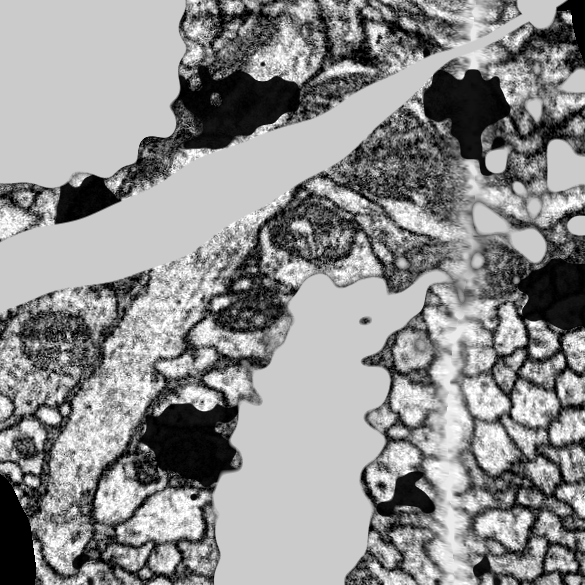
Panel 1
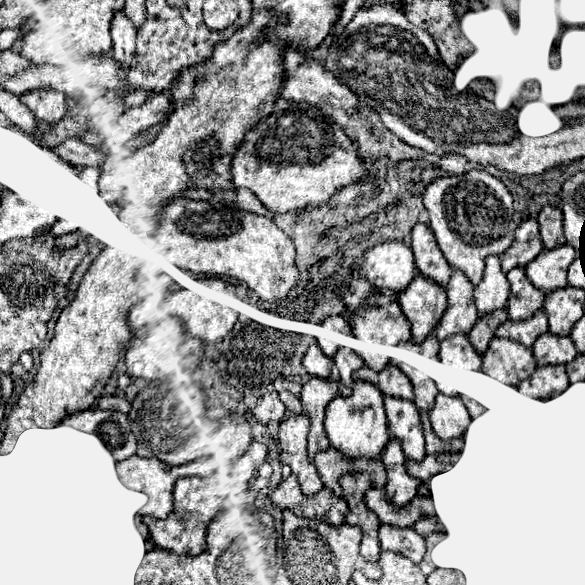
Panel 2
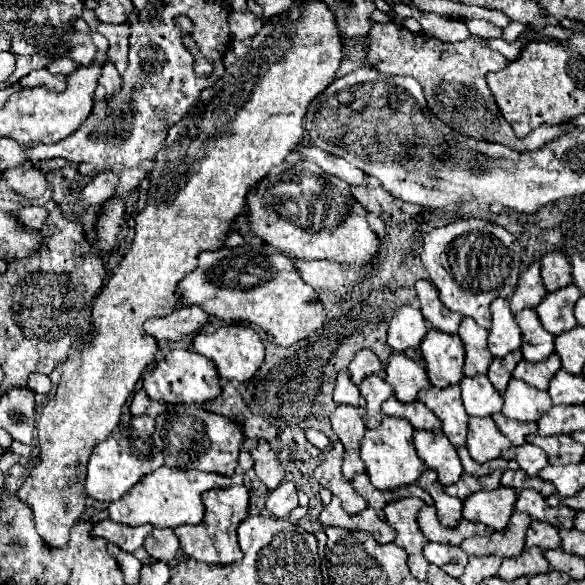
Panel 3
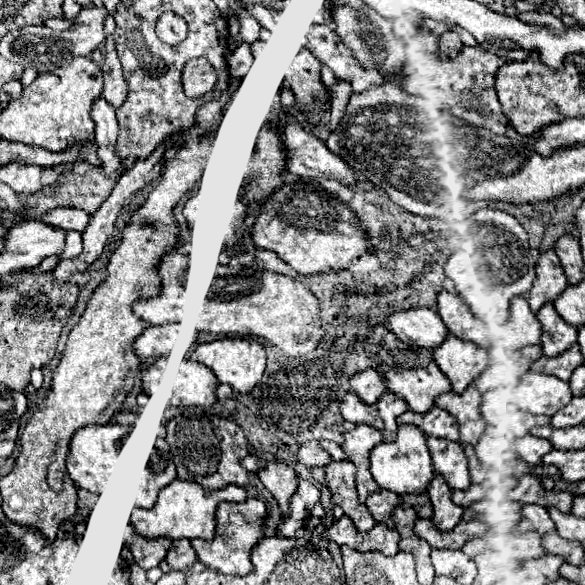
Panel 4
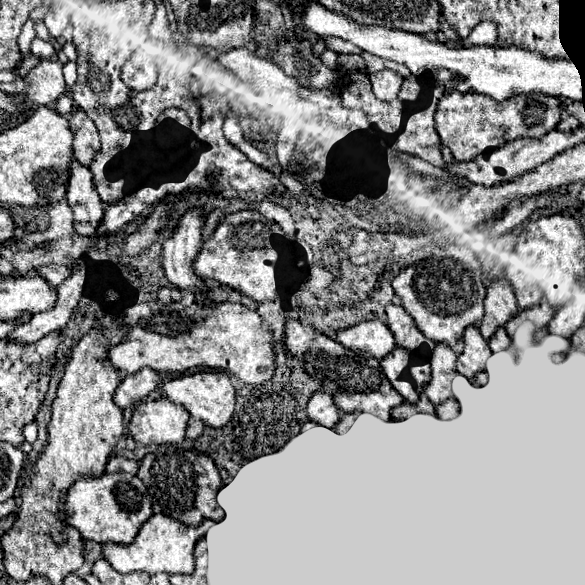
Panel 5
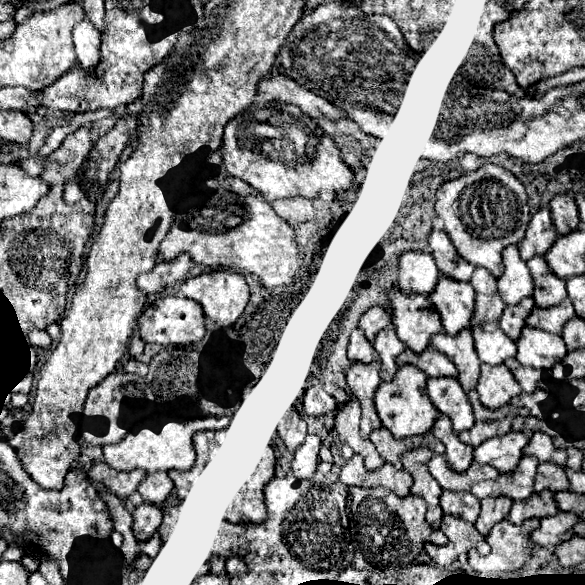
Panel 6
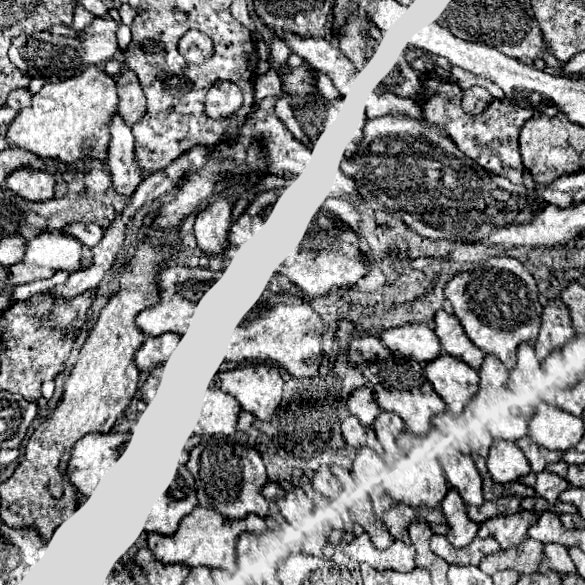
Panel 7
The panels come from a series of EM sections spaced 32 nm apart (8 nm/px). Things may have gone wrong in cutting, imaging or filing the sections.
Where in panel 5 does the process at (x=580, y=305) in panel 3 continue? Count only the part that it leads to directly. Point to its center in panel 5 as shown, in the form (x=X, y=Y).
(x=565, y=322)

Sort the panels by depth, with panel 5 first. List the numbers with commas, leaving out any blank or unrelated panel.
5, 7, 4, 2, 6, 1, 3

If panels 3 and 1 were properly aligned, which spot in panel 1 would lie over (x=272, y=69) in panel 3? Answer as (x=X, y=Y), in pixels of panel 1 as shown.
(x=259, y=55)

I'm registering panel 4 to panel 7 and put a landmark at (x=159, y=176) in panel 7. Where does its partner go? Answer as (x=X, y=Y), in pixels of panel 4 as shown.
(x=144, y=161)

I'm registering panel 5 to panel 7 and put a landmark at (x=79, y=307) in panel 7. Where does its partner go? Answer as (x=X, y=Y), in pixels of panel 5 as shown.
(x=49, y=346)

